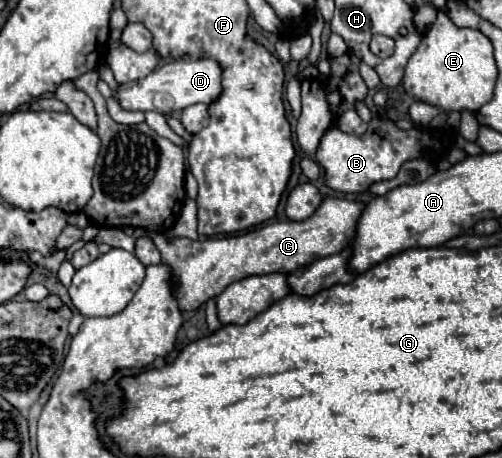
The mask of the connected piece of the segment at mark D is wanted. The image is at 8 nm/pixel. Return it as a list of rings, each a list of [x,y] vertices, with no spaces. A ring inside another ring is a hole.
[[[207,57],[201,59],[177,59],[171,63],[165,63],[161,69],[155,69],[145,79],[131,81],[125,85],[119,85],[117,99],[125,109],[131,111],[157,111],[157,113],[171,113],[181,111],[195,103],[207,103],[211,105],[223,91],[223,67]]]

